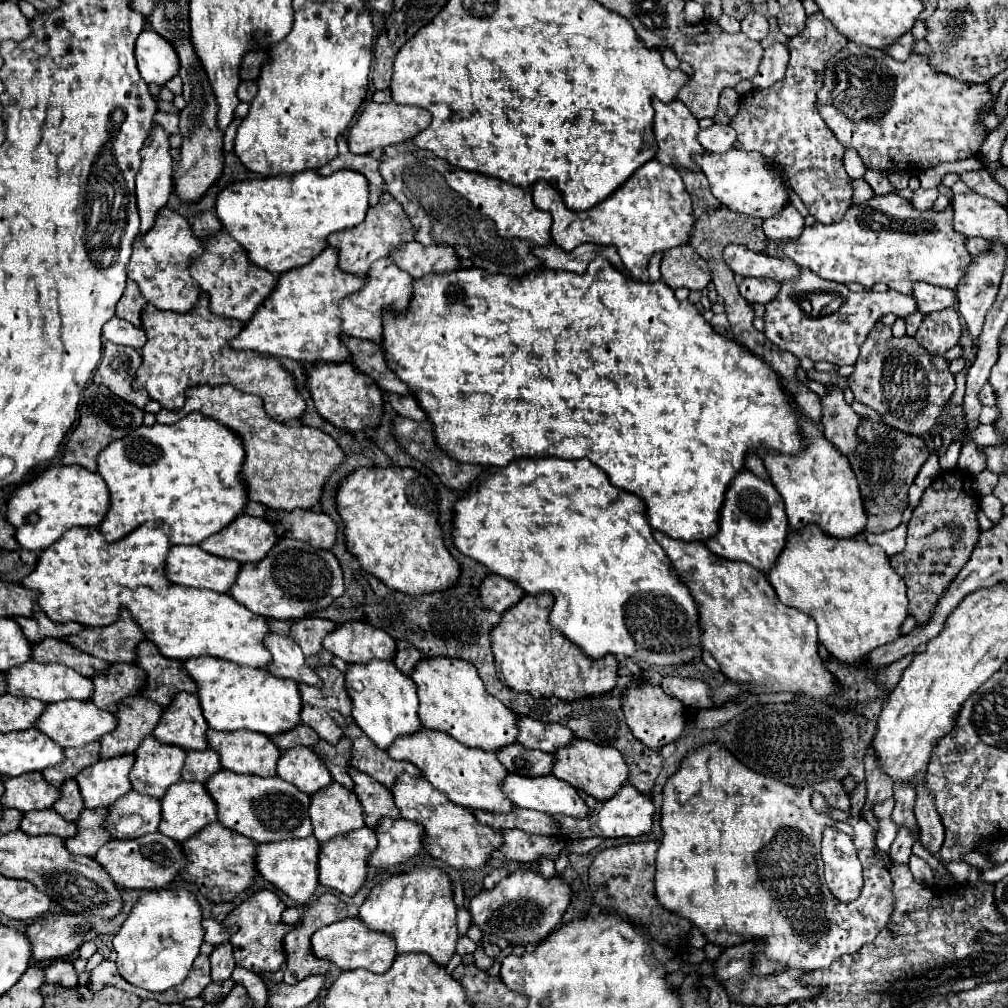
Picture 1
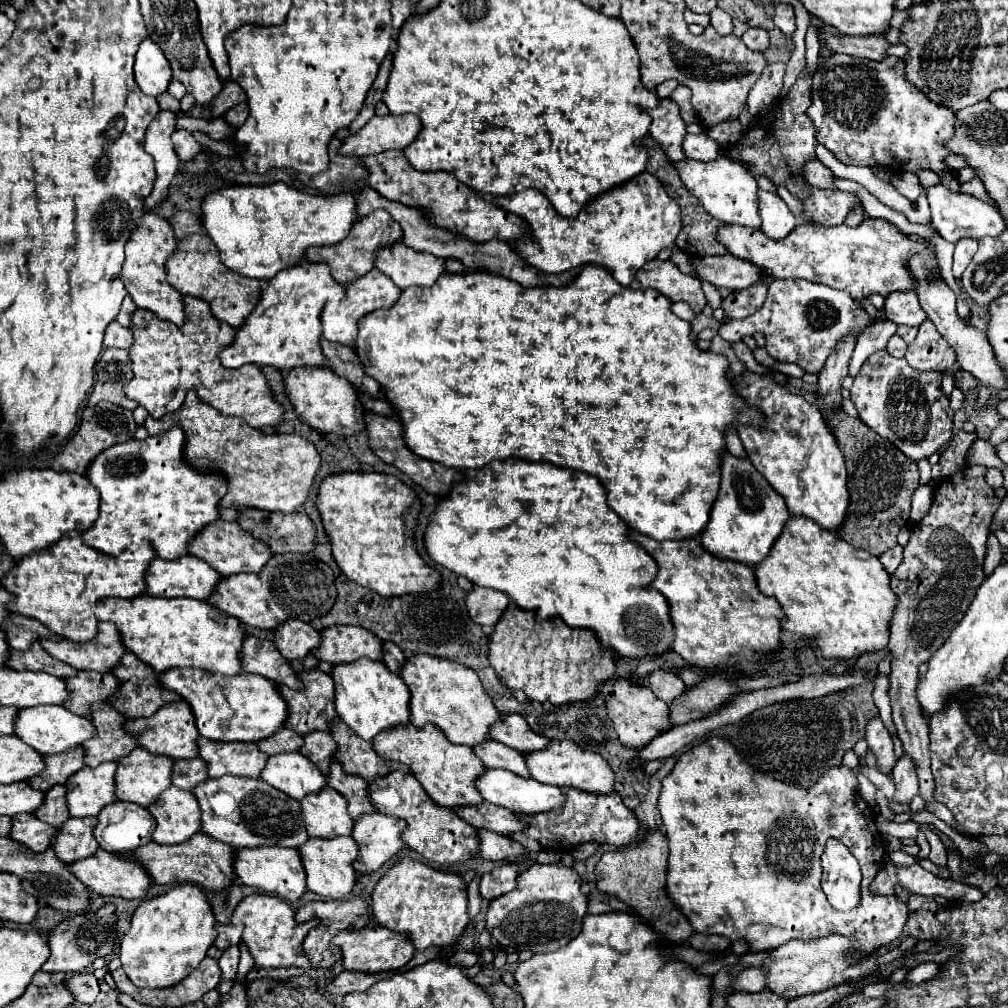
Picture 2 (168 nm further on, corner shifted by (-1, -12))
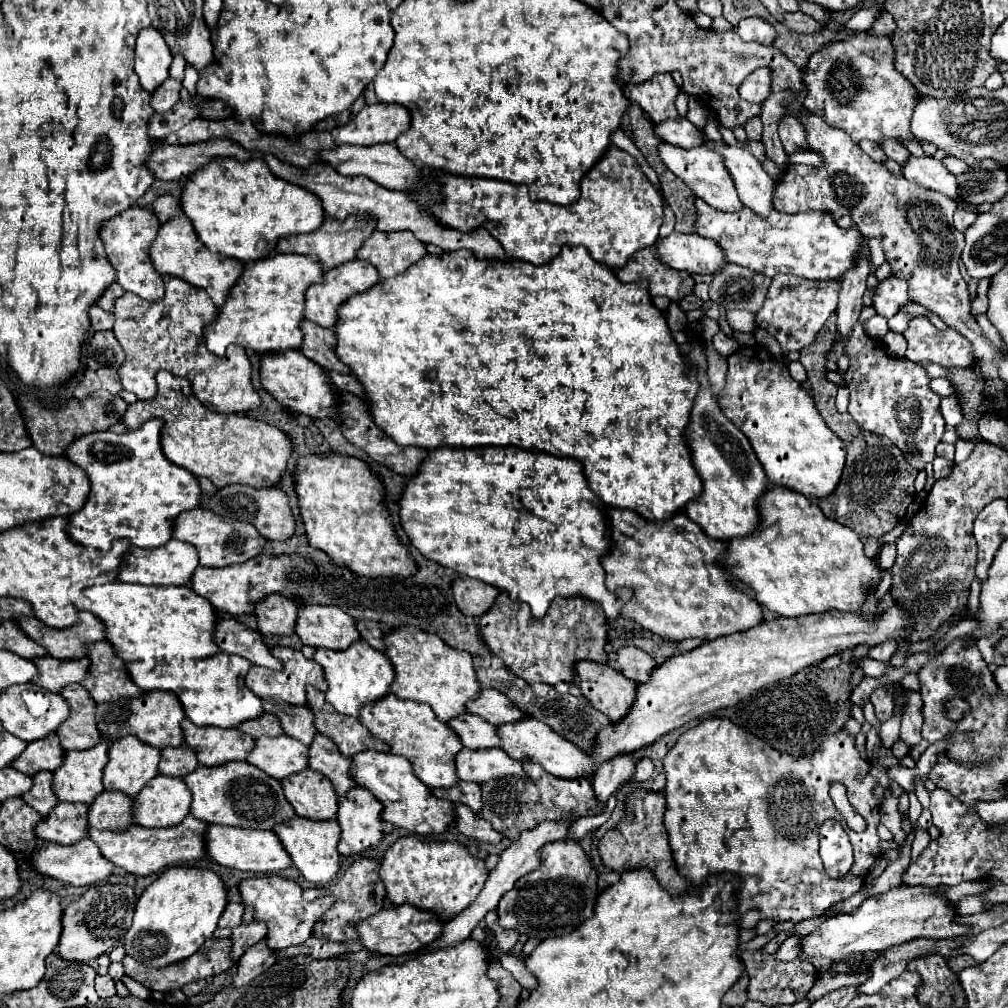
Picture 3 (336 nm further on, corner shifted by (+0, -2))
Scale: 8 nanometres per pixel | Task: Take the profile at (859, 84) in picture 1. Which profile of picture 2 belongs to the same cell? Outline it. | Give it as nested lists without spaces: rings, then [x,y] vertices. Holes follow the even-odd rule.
[[[830,55],[812,77],[812,105],[808,117],[816,127],[816,139],[828,147],[838,161],[844,165],[866,165],[884,163],[892,173],[904,173],[918,169],[932,169],[936,173],[946,171],[944,157],[950,151],[944,143],[954,135],[954,111],[932,103],[922,91],[904,79],[904,61],[900,57],[884,55],[882,61],[858,59],[850,55]]]

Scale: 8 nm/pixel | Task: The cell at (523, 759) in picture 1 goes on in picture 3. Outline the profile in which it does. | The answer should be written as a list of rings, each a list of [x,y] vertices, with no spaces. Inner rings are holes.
[[[465,713],[449,723],[453,731],[461,737],[467,749],[491,749],[501,747],[501,739],[497,735],[497,727],[489,725],[485,719]]]

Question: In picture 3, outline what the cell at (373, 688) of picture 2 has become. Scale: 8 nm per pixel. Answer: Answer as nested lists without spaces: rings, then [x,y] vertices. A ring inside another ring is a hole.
[[[355,641],[345,651],[329,651],[317,649],[313,659],[323,667],[327,693],[325,699],[343,715],[359,717],[365,705],[373,705],[375,701],[383,699],[391,691],[391,683],[395,681],[395,669],[385,653],[379,653],[365,641]]]

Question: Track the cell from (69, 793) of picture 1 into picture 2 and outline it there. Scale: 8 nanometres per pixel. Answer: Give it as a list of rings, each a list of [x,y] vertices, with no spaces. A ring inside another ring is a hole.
[[[64,785],[50,787],[50,791],[44,793],[42,807],[38,807],[34,815],[52,827],[62,827],[62,823],[70,817],[66,809],[66,787]]]

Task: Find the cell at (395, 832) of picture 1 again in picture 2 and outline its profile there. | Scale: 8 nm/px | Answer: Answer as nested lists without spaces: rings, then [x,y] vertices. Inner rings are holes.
[[[362,815],[354,821],[352,839],[358,843],[358,857],[354,861],[356,873],[378,871],[402,847],[402,831],[406,823],[392,815]]]

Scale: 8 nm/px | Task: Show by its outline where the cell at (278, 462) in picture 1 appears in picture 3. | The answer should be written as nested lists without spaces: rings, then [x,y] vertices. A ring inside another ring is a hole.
[[[161,371],[157,373],[157,397],[153,401],[137,401],[133,405],[129,405],[129,409],[125,411],[125,417],[121,417],[121,421],[131,429],[139,429],[139,425],[143,425],[149,419],[163,419],[165,427],[163,427],[163,435],[161,435],[161,445],[163,445],[163,453],[169,461],[177,463],[179,467],[191,471],[197,477],[207,477],[215,489],[223,489],[225,485],[249,485],[255,489],[269,489],[275,487],[287,469],[287,461],[293,455],[295,447],[293,441],[287,433],[283,433],[281,429],[265,423],[265,421],[257,421],[251,419],[247,415],[239,413],[215,413],[209,411],[195,395],[191,389],[191,383],[185,381],[185,377],[175,377],[169,371]]]

